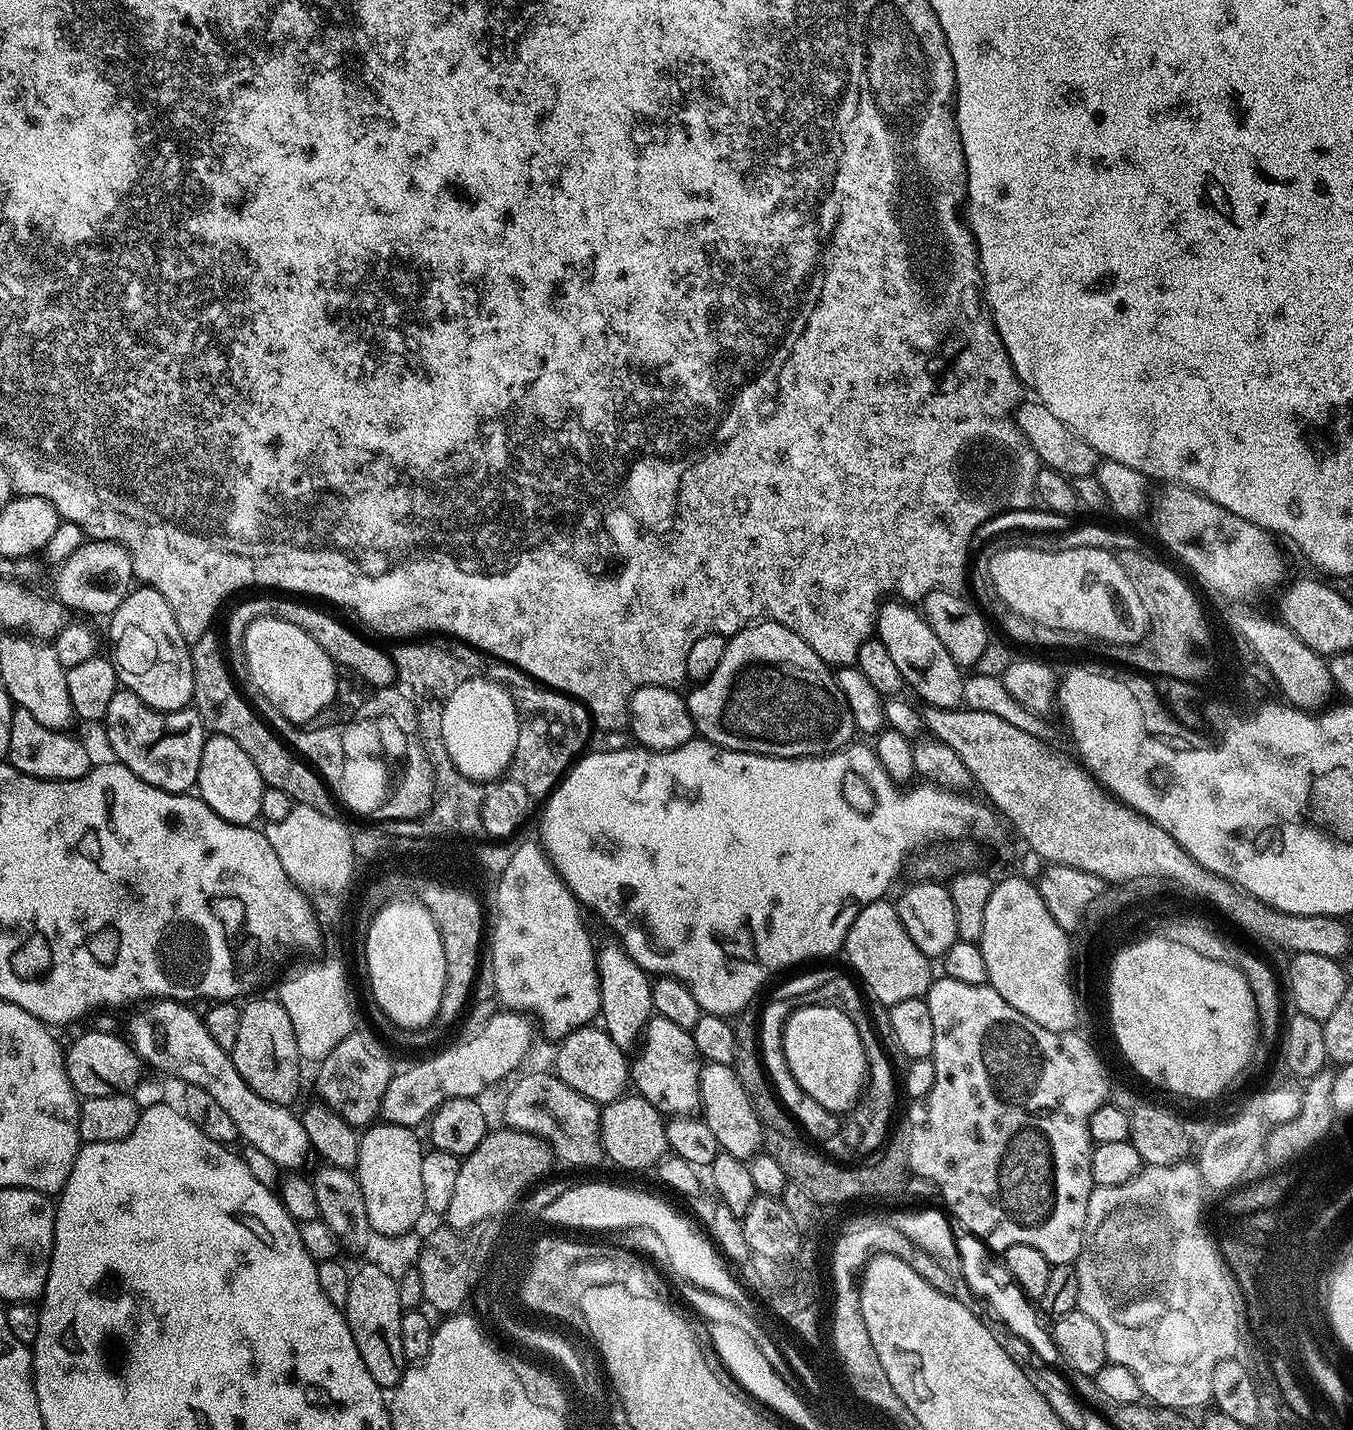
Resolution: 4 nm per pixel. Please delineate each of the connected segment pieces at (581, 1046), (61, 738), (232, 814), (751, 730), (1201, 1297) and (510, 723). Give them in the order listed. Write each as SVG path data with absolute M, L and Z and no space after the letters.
M585 1026L574 1030L559 1041L556 1052L555 1075L560 1077L566 1086L578 1090L586 1098L590 1098L597 1106L614 1102L625 1095L630 1082L630 1064L625 1058L625 1049L619 1048L608 1033L600 1026Z
M16 708L10 722L10 746L7 763L13 764L22 774L30 774L43 780L77 780L93 767L94 760L88 757L88 748L80 740L67 736L67 731L47 728L30 714L30 710Z
M209 735L202 746L202 762L198 766L195 791L201 800L226 822L231 824L255 825L260 816L262 794L266 785L258 766L250 762L246 750L234 742L234 738Z
M761 620L755 624L748 625L748 627L741 630L741 632L737 632L735 636L725 643L724 652L720 654L720 660L714 664L711 670L713 672L708 677L705 675L696 684L698 686L692 693L687 693L686 699L693 729L703 739L710 741L711 744L718 745L719 748L729 748L731 752L753 752L754 754L777 756L778 758L825 756L827 752L837 752L839 748L845 748L847 744L853 743L855 736L852 735L857 735L856 719L842 694L842 690L838 686L833 669L825 660L818 658L818 654L814 654L811 646L806 642L802 642L802 638L798 638L798 634L786 630L786 626L775 624L772 620Z
M1177 1162L1168 1165L1154 1165L1141 1167L1140 1172L1134 1178L1130 1178L1126 1182L1122 1182L1118 1186L1106 1186L1105 1188L1096 1186L1093 1187L1092 1193L1090 1194L1090 1202L1086 1206L1086 1226L1084 1227L1084 1245L1082 1250L1078 1254L1078 1258L1074 1261L1074 1267L1076 1270L1076 1277L1078 1278L1078 1302L1076 1303L1077 1309L1082 1314L1089 1316L1095 1324L1098 1325L1099 1329L1102 1330L1102 1338L1106 1338L1106 1354L1108 1355L1109 1361L1118 1366L1126 1366L1126 1370L1130 1370L1130 1374L1134 1374L1134 1378L1138 1378L1138 1386L1140 1387L1141 1393L1145 1397L1148 1396L1153 1405L1157 1405L1162 1408L1172 1408L1177 1410L1190 1410L1186 1408L1200 1408L1205 1403L1206 1405L1212 1399L1212 1375L1213 1369L1216 1367L1218 1362L1222 1362L1228 1354L1234 1354L1237 1351L1238 1341L1236 1339L1236 1318L1237 1309L1232 1308L1232 1285L1228 1284L1229 1278L1232 1277L1231 1272L1224 1276L1225 1272L1229 1270L1225 1264L1221 1249L1218 1247L1217 1241L1214 1239L1211 1244L1208 1244L1210 1240L1204 1240L1204 1234L1208 1231L1208 1228L1200 1232L1204 1226L1206 1226L1206 1220L1200 1217L1202 1214L1203 1206L1199 1203L1199 1193L1201 1191L1201 1180L1199 1178L1199 1172L1197 1165L1190 1162L1190 1164L1184 1164L1185 1162Z
M481 676L468 679L450 693L440 711L442 712L441 738L446 746L446 758L451 761L453 768L463 779L469 778L472 782L494 782L507 771L516 741L515 719L517 718L516 708L509 704L509 695L504 694L504 686L497 681L486 680Z

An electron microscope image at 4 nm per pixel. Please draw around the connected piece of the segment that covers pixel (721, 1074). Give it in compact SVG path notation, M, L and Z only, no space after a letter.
M705 1063L701 1067L699 1111L723 1151L745 1162L761 1151L762 1125L733 1065Z

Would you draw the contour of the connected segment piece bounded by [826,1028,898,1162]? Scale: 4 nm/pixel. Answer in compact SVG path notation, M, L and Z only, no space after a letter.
M864 1028L858 1029L858 1038L862 1042L862 1050L868 1063L866 1087L851 1111L843 1117L840 1129L834 1134L834 1138L830 1138L826 1142L827 1151L833 1157L844 1162L860 1162L871 1157L871 1152L876 1154L881 1151L882 1145L890 1136L888 1123L892 1120L892 1107L896 1104L896 1092L898 1096L898 1076L897 1073L896 1076L892 1073L893 1061L885 1052L880 1038L868 1036L868 1032L864 1032Z

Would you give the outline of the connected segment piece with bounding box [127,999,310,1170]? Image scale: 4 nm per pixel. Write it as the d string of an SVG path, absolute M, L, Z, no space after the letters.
M153 999L141 1008L144 1008L141 1012L133 1014L127 1035L136 1055L147 1067L149 1064L165 1072L165 1077L202 1086L202 1090L211 1094L218 1106L230 1114L234 1126L238 1126L239 1139L245 1140L243 1143L247 1147L262 1150L262 1154L266 1154L266 1158L270 1158L281 1170L300 1170L305 1167L304 1159L310 1156L310 1145L303 1119L297 1113L295 1116L291 1107L266 1102L266 1098L258 1098L258 1094L246 1086L230 1053L222 1050L222 1046L210 1038L210 1030L206 1030L203 1019L192 1007L178 1000Z

